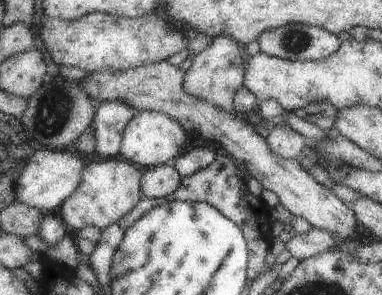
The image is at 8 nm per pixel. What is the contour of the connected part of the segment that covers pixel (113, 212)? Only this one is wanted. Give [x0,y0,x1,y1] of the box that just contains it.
[60,156,145,234]

